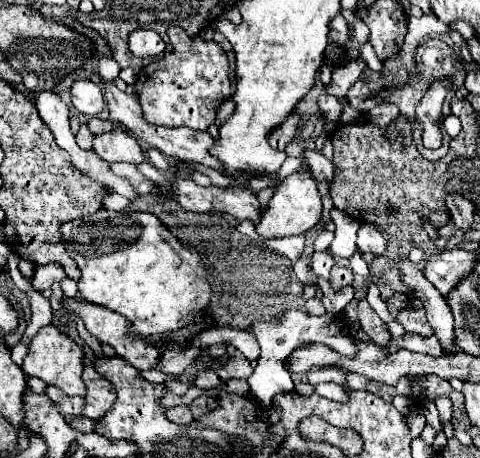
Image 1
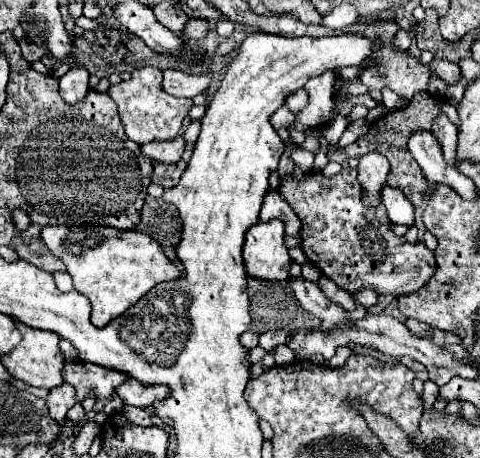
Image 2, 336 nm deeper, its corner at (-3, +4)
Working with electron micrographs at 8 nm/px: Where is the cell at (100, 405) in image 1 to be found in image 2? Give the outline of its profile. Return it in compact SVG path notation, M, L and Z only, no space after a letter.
M61 384L57 388L53 388L49 392L49 396L45 398L45 404L49 408L49 416L55 420L55 422L61 422L65 420L67 416L67 410L75 404L75 388L67 386L67 384Z

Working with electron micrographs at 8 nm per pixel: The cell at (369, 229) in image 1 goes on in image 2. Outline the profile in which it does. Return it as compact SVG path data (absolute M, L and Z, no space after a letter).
M369 152L361 156L359 160L359 182L365 188L365 202L367 206L379 206L379 190L385 184L387 172L389 172L389 162L383 154L379 152Z

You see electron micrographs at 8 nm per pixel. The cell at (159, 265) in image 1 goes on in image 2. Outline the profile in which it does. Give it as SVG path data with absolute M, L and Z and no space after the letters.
M47 226L41 232L41 238L67 266L75 290L91 300L91 324L99 328L123 314L123 310L133 306L155 284L175 280L183 274L169 258L165 258L153 238L147 238L147 234L139 234L137 230L119 232L99 226Z

